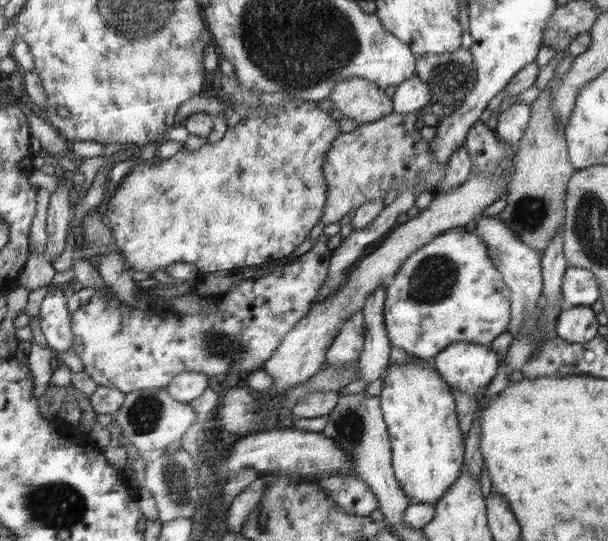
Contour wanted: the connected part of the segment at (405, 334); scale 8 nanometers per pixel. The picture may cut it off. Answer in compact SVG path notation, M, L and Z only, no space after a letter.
M465 227L448 230L411 254L396 273L385 289L384 323L389 341L412 356L432 360L447 346L462 341L490 345L511 325L512 292L493 263L487 244L475 231L471 233Z

